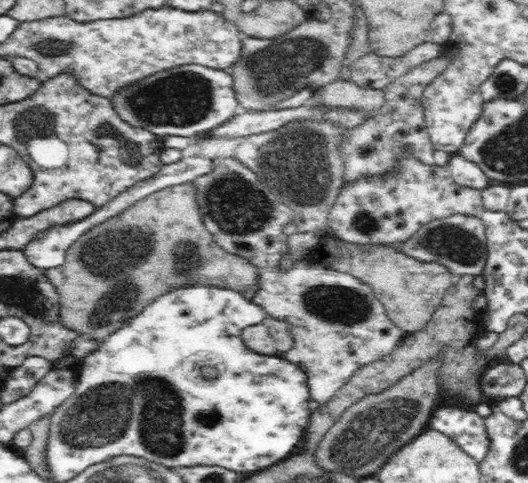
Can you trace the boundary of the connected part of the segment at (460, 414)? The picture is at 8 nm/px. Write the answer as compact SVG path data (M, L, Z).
M440 407L431 413L428 428L445 433L478 463L489 450L489 437L484 418L460 407Z

